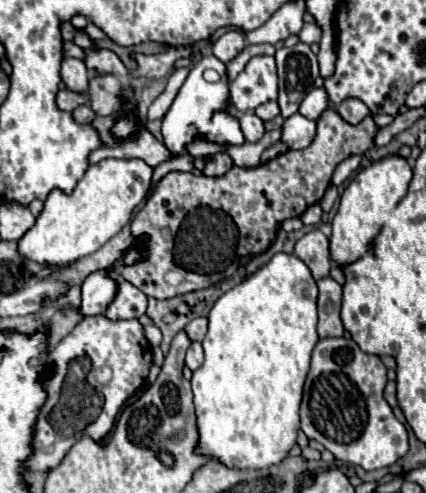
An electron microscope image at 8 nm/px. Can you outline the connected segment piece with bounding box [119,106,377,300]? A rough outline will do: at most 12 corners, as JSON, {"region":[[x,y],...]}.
{"region":[[331,106],[303,150],[169,172],[119,274],[157,300],[229,278],[373,148]]}

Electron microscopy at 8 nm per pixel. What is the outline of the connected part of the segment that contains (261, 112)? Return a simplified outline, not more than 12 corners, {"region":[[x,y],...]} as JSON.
{"region":[[277,102],[261,104],[255,112],[261,120],[279,116]]}

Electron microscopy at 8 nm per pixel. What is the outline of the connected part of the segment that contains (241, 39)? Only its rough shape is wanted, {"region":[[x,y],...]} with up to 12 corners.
{"region":[[229,30],[217,42],[213,52],[221,62],[233,60],[245,48],[245,36]]}

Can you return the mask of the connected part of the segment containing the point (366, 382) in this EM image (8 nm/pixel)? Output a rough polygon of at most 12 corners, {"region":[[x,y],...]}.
{"region":[[315,344],[301,430],[363,470],[395,464],[407,430],[379,356]]}

